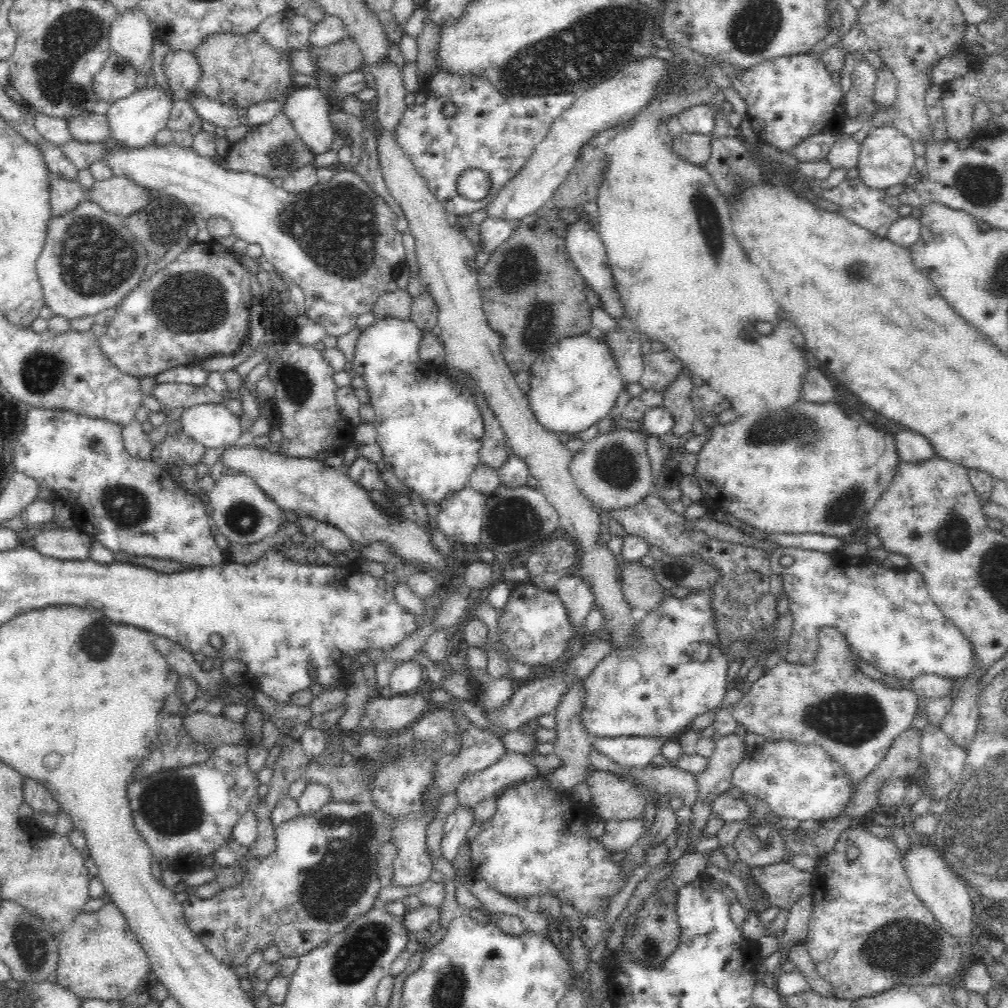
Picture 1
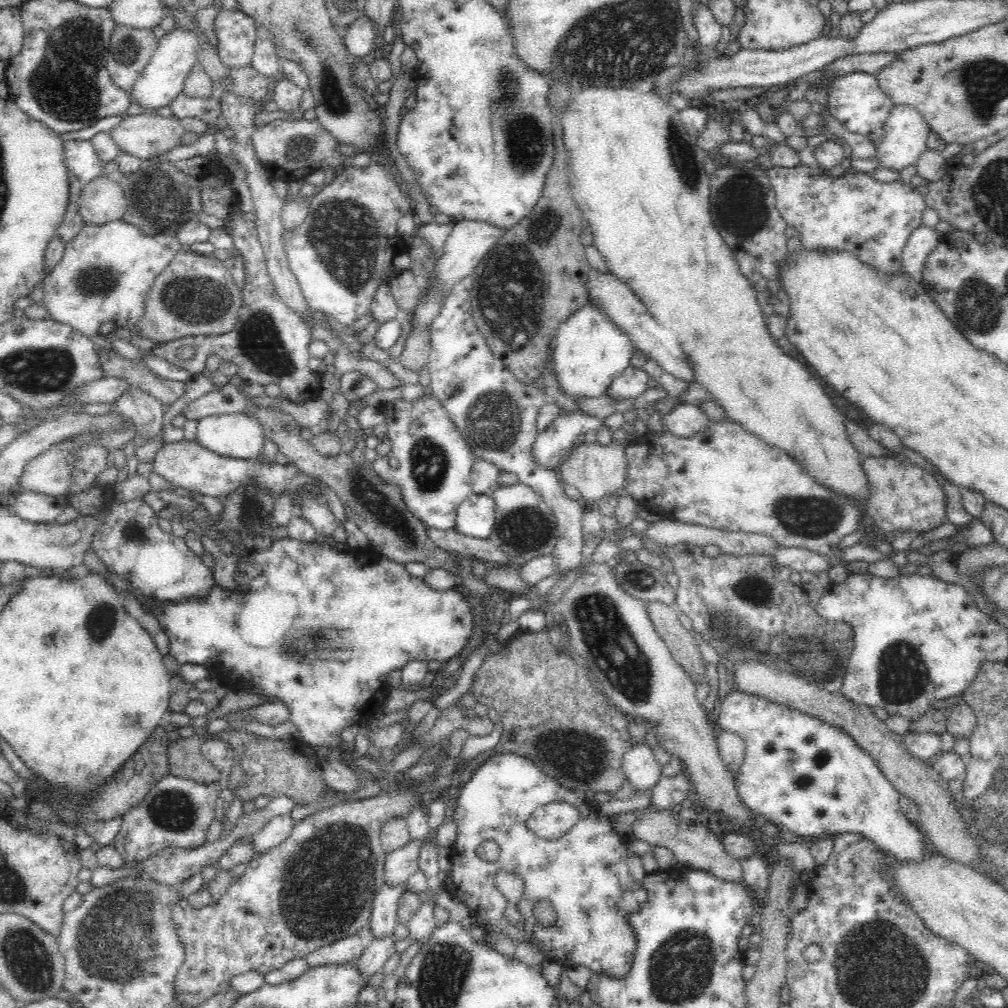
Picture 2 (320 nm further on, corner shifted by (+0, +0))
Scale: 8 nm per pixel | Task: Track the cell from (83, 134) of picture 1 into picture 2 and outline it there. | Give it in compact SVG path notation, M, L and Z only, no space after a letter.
M143 113L122 118L109 133L120 151L145 162L177 146L184 148L181 140L186 132L179 118Z

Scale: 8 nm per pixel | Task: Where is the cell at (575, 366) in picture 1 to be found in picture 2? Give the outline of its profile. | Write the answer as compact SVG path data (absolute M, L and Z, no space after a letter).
M589 298L584 307L578 308L559 325L553 349L553 370L562 390L569 397L601 396L609 393L612 380L630 365L635 349L630 337L614 325L594 299Z

